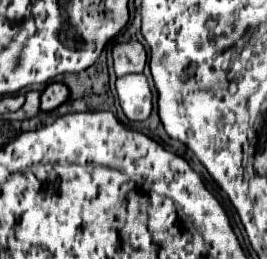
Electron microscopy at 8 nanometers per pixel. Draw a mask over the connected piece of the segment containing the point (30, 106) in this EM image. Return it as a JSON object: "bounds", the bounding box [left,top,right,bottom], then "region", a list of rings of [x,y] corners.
{"bounds":[23,90,39,118],"region":[[[31,90],[31,92],[27,92],[27,102],[23,104],[23,110],[25,110],[25,116],[27,118],[33,118],[33,116],[37,116],[39,114],[39,92],[35,92],[35,90]]]}

